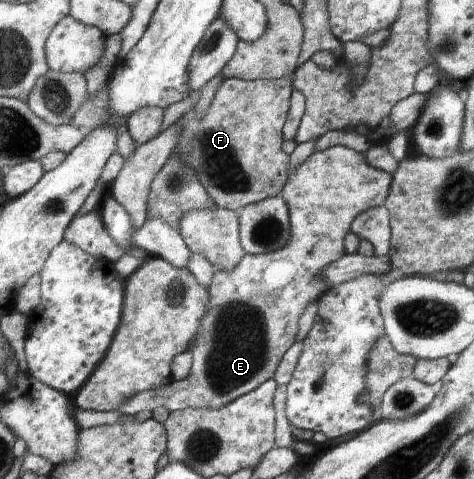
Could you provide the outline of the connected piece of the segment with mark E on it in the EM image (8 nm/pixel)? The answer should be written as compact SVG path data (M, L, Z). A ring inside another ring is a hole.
M335 145L311 154L302 164L295 168L291 182L283 187L281 198L289 204L290 224L292 227L291 242L277 252L269 254L246 254L237 269L231 272L219 272L215 269L210 291L210 304L206 316L202 318L202 326L198 336L190 346L193 355L193 368L185 380L160 386L134 394L125 405L118 410L123 416L134 416L141 410L155 410L159 406L169 412L185 410L186 408L202 408L203 410L221 410L230 405L236 398L250 393L265 381L269 381L277 372L278 364L289 352L297 328L299 318L305 308L326 292L327 286L321 278L323 270L332 262L338 261L346 252L345 240L350 226L362 212L383 205L390 196L394 177L383 170L369 165L365 154L342 145Z

